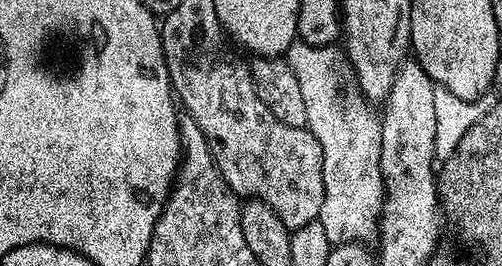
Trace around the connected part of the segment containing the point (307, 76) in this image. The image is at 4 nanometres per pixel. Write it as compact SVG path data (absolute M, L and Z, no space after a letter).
M302 41L289 45L285 52L288 65L293 69L297 82L301 84L301 94L305 101L307 130L317 137L323 154L323 184L325 197L321 205L318 222L325 229L332 245L340 243L366 244L367 239L374 240L379 234L379 220L383 209L385 192L383 190L383 173L381 165L381 115L374 111L366 95L354 86L347 87L347 78L352 78L351 64L347 62L344 52L338 46L328 45L314 47Z

